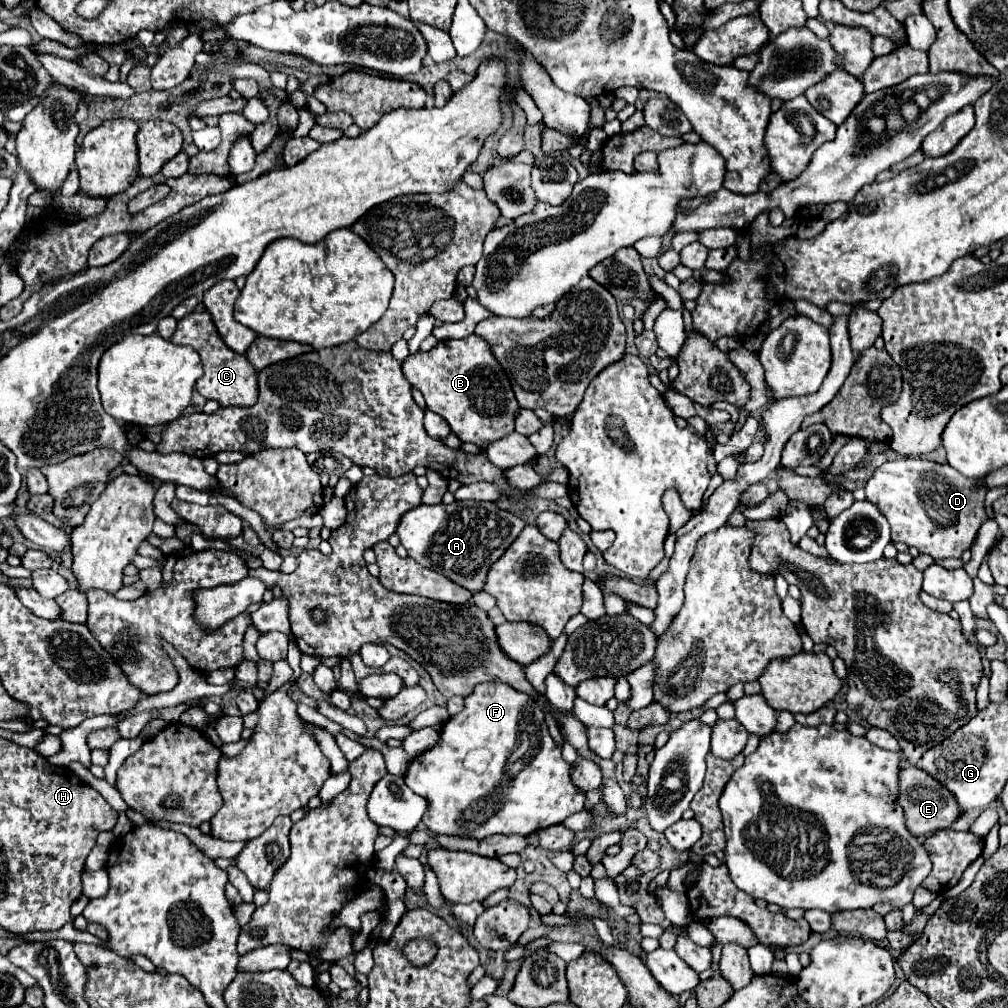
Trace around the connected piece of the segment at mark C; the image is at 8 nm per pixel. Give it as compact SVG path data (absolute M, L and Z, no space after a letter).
M191 312L177 322L177 330L171 336L173 344L191 346L199 352L205 374L197 380L197 392L207 400L217 400L221 406L253 406L259 396L257 388L257 372L247 362L245 356L233 352L219 336L211 316L207 312Z

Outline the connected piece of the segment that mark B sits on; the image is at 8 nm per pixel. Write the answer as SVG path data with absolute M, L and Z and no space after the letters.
M479 334L461 340L443 340L429 352L419 350L407 356L403 374L411 386L421 390L427 408L443 416L463 442L487 448L491 442L497 442L515 430L519 412L517 398L509 378L493 356L491 344L485 338L479 338Z

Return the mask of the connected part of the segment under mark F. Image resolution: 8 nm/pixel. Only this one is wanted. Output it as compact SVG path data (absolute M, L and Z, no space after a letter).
M485 682L465 698L465 708L441 726L437 744L413 758L405 774L405 784L429 802L423 822L427 822L431 834L475 840L495 834L529 836L551 824L561 824L567 816L583 810L585 794L571 782L569 768L561 758L561 748L549 734L545 712L527 694L501 682Z

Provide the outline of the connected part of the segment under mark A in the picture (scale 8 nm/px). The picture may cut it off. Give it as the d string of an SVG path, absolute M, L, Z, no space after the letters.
M463 500L459 504L417 506L403 514L397 534L417 564L443 574L471 592L481 592L485 588L489 568L505 554L523 526L525 522L519 516L497 508L493 502Z

